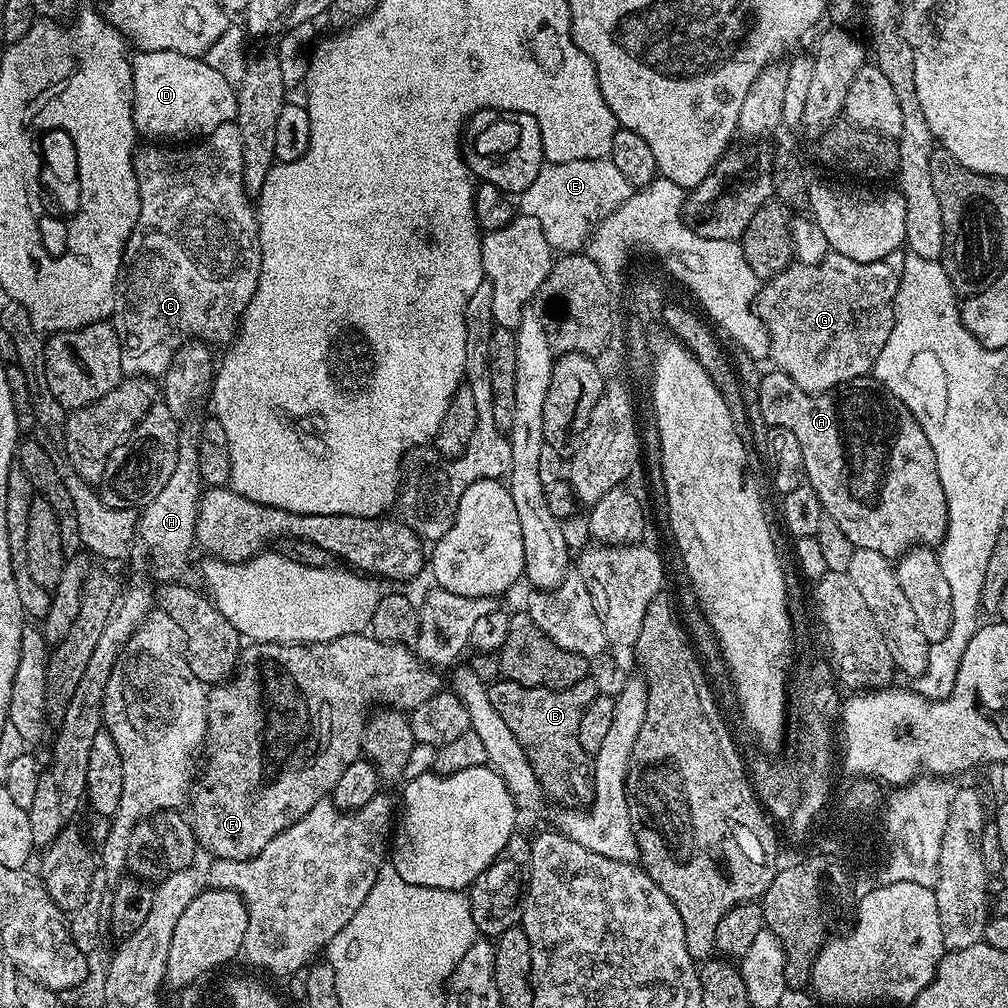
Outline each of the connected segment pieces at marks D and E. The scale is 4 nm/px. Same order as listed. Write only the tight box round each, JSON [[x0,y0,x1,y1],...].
[[130,51,236,142],[518,157,633,252]]

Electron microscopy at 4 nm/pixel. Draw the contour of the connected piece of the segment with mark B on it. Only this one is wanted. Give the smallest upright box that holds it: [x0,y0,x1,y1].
[488,679,596,806]

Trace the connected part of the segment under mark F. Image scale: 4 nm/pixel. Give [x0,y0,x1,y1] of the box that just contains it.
[190,632,442,860]

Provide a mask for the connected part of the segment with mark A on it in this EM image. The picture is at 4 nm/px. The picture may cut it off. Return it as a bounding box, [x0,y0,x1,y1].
[756,371,948,561]

